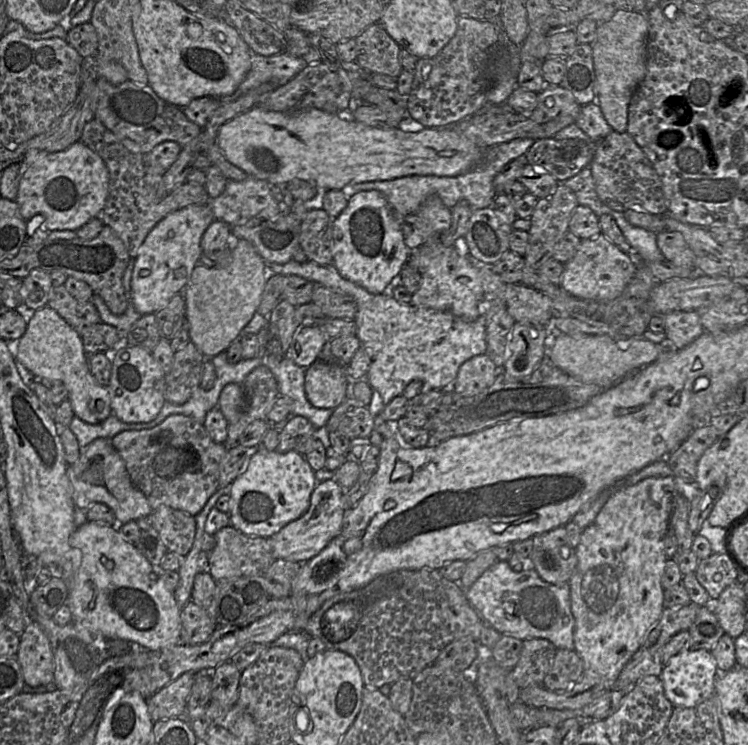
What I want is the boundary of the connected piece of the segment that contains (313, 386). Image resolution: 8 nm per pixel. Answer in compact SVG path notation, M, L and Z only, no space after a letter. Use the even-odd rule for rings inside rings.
M317 359L305 371L307 400L318 409L336 409L348 397L348 374L335 361Z

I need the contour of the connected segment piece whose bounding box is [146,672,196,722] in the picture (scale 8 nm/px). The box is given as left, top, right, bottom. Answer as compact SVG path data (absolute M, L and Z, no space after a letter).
M187 672L146 699L153 722L170 718L184 718L196 673Z

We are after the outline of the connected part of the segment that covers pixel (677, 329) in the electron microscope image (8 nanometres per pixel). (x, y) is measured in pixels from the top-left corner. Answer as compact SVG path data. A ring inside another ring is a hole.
M675 311L664 315L669 346L683 349L704 333L698 311Z

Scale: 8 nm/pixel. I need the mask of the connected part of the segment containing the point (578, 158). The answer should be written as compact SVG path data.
M579 139L536 140L525 154L526 164L549 173L559 183L575 176L589 166L596 152L597 142Z

